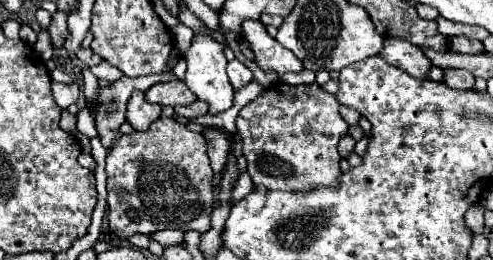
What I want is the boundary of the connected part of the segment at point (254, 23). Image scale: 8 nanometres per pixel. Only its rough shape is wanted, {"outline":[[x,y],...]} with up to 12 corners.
{"outline":[[259,20],[241,24],[241,38],[263,72],[303,70]]}

